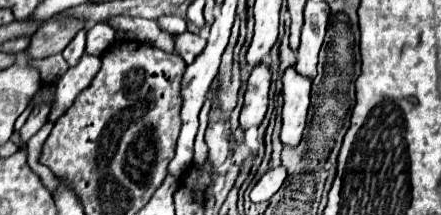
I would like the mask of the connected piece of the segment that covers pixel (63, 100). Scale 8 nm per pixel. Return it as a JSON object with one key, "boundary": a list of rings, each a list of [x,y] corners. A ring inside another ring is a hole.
{"boundary":[[[83,55],[79,65],[71,67],[59,81],[57,81],[57,89],[55,89],[55,105],[49,111],[49,121],[55,123],[75,101],[75,97],[81,93],[81,89],[85,89],[91,79],[95,77],[95,73],[99,71],[101,59],[93,57],[93,55]]]}

